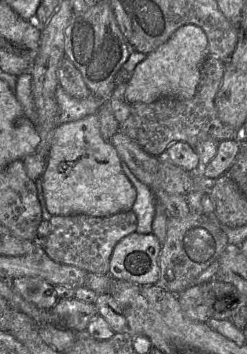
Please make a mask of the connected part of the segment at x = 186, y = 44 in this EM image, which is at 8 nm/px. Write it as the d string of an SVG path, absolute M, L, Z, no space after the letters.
M195 25L177 29L171 38L146 55L127 83L125 99L129 104L152 103L162 97L191 99L197 89L201 67L209 57L208 40L204 31Z

